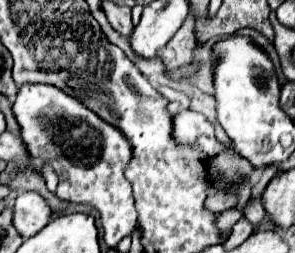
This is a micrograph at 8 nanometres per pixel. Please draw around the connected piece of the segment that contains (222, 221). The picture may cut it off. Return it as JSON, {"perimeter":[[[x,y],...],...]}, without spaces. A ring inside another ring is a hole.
{"perimeter":[[[232,208],[232,210],[224,210],[224,212],[220,212],[218,214],[218,228],[222,230],[222,234],[228,234],[230,230],[232,230],[232,226],[240,220],[240,210],[236,210],[236,208]]]}

